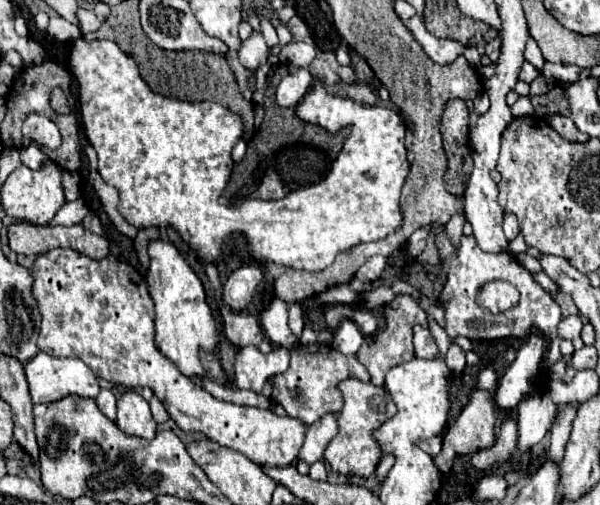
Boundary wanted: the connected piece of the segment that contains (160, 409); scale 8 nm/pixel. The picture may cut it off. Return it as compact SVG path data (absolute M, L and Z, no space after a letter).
M152 397L152 401L150 401L150 409L152 409L152 417L154 417L156 423L164 423L168 419L168 413L166 413L164 405L156 397Z

